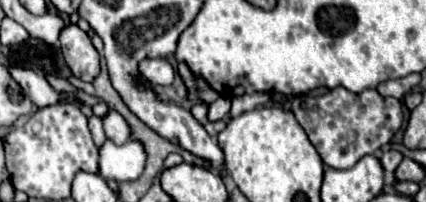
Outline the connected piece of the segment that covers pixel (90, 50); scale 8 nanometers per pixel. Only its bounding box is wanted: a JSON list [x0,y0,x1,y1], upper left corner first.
[60,24,100,82]

